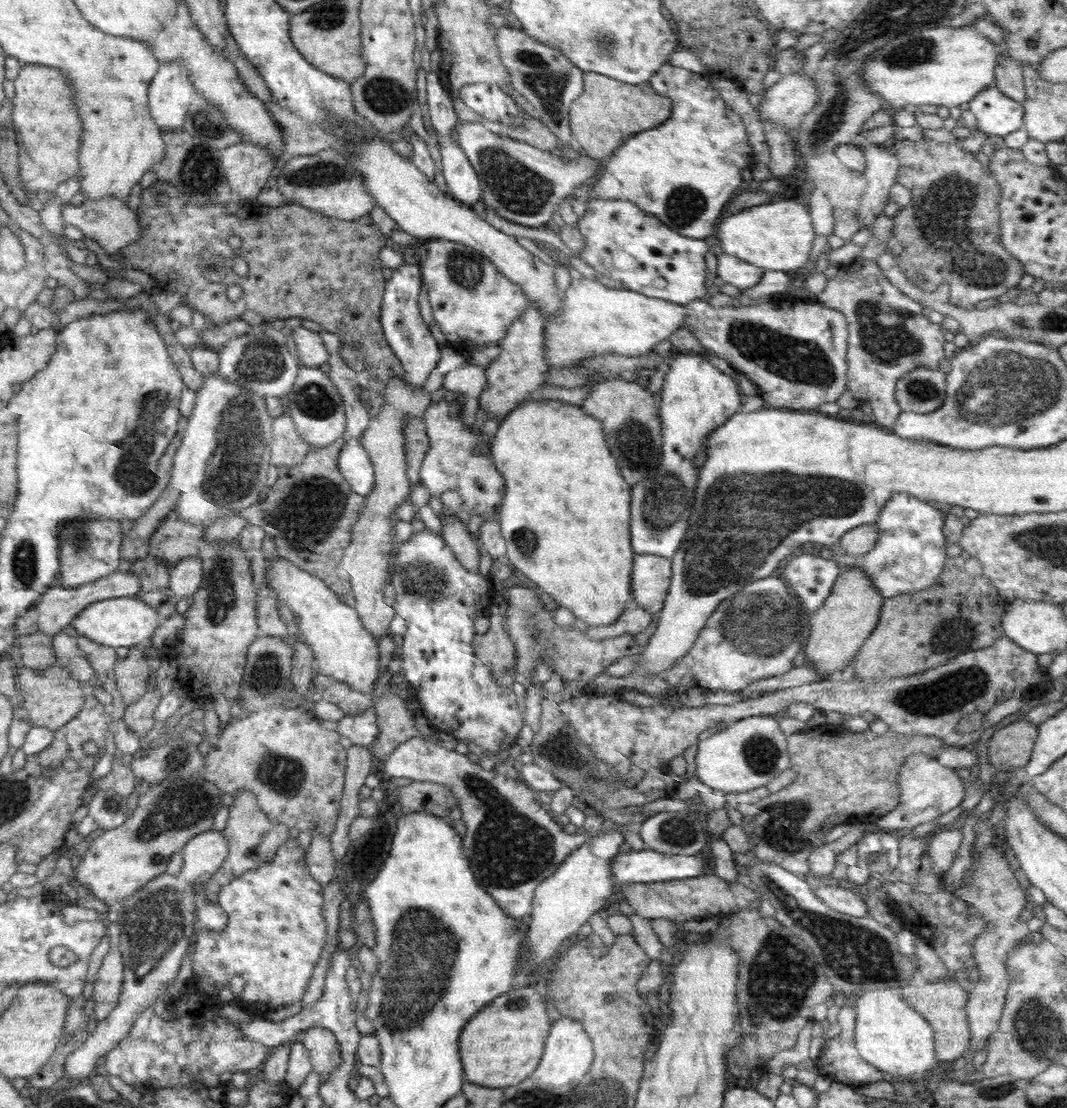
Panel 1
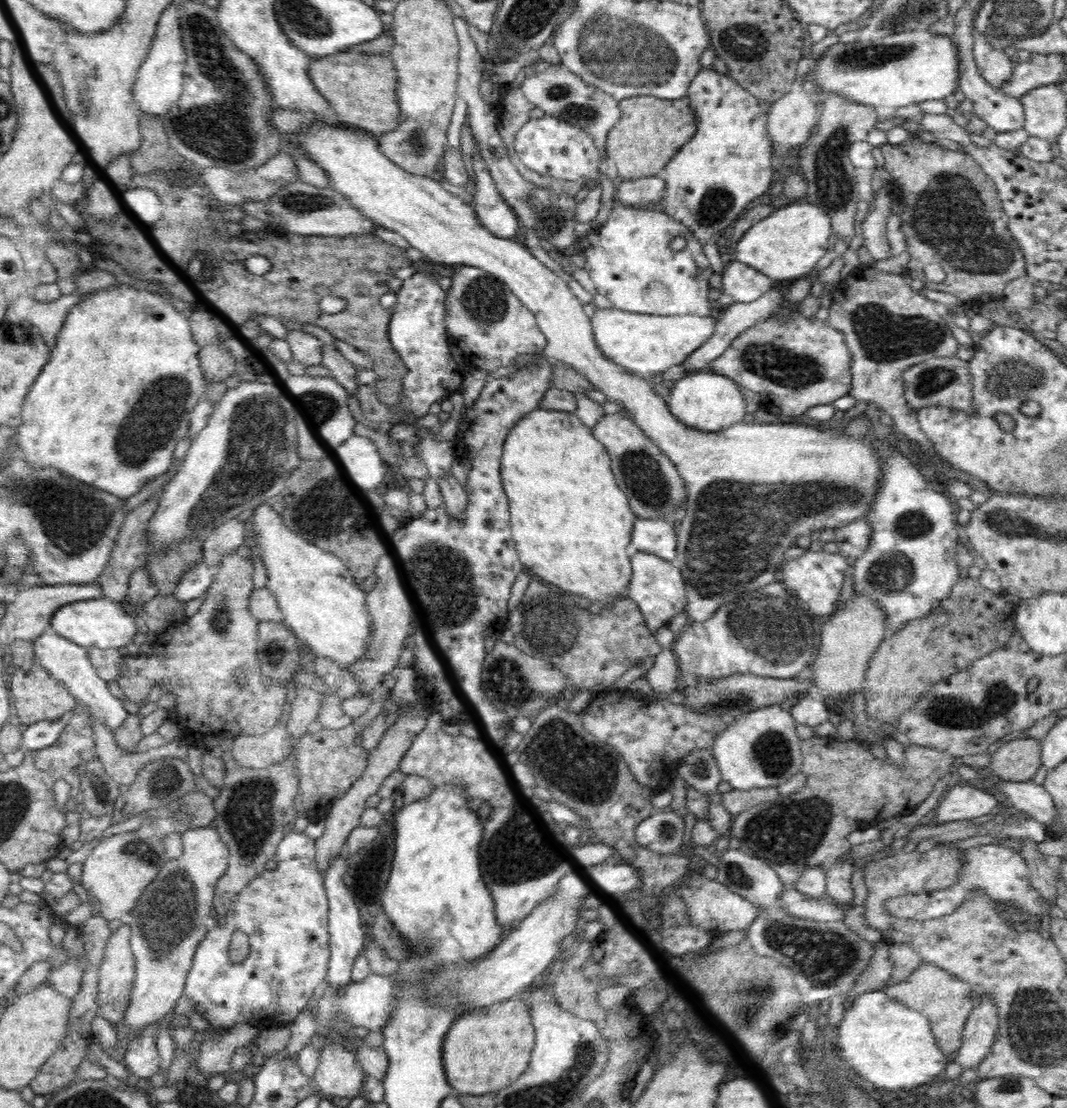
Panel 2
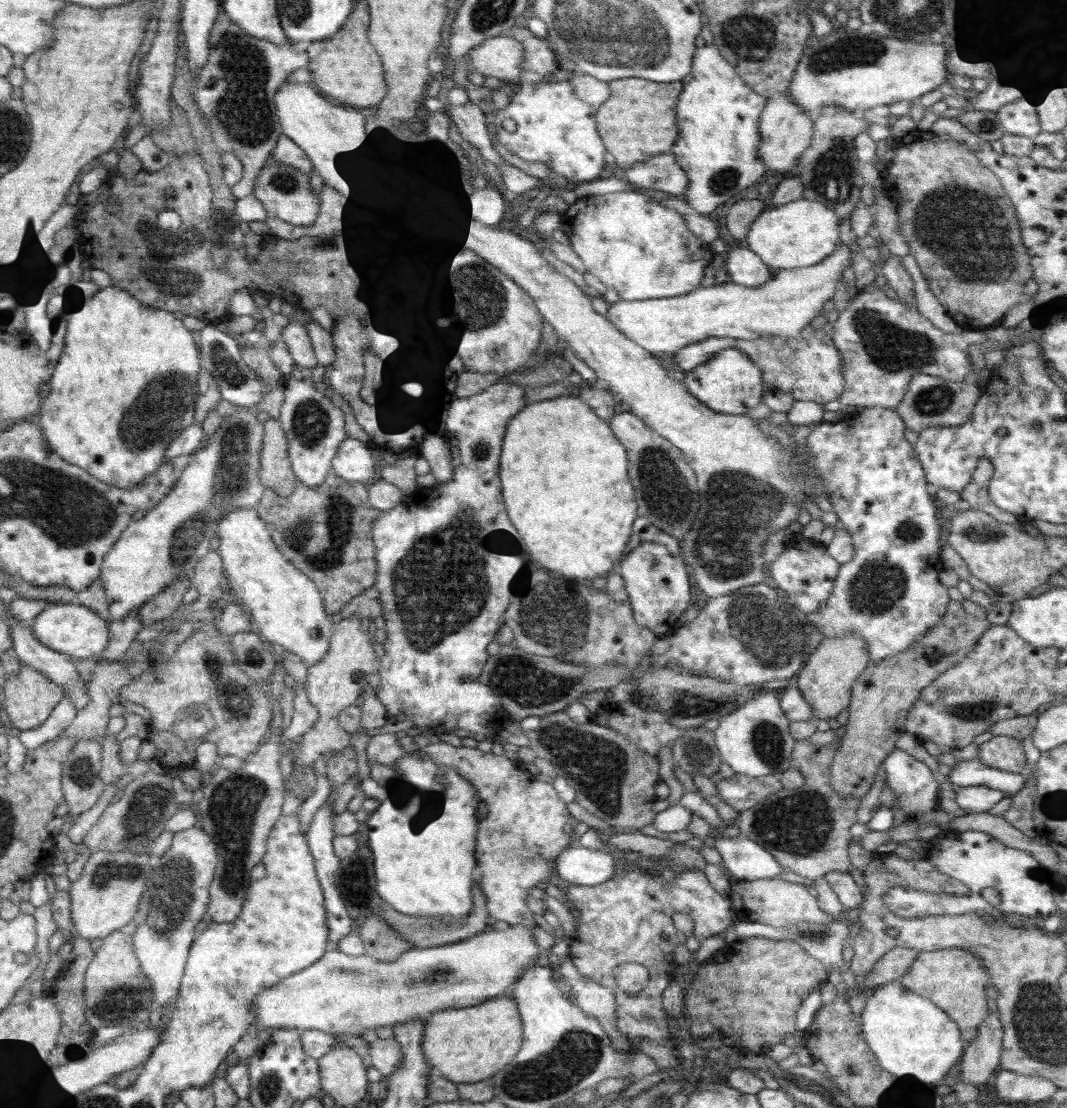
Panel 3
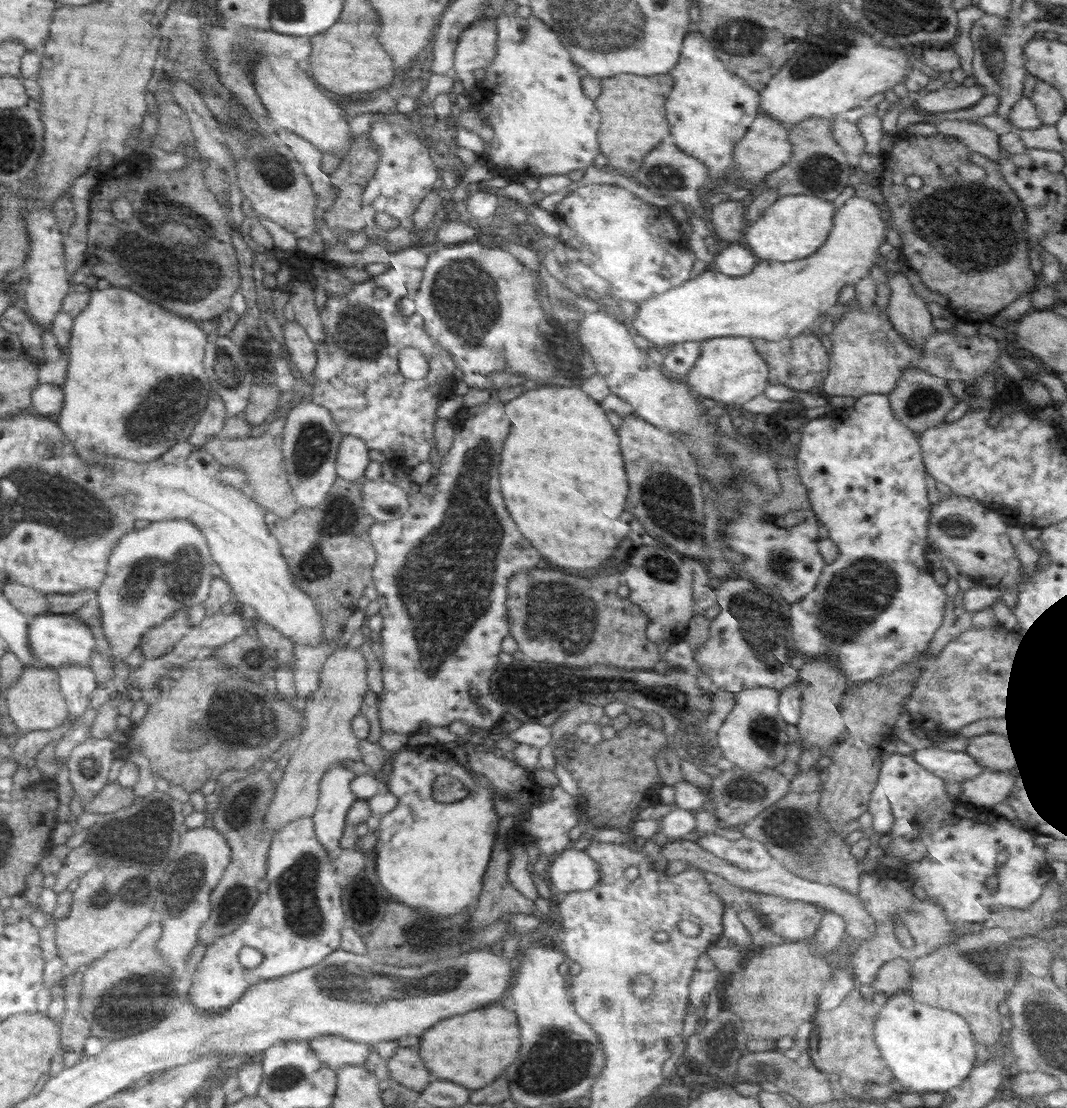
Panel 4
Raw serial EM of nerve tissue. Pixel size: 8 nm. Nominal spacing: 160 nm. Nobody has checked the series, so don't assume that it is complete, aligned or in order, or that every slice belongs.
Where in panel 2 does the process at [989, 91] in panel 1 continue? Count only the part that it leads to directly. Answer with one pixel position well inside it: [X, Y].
[1004, 114]

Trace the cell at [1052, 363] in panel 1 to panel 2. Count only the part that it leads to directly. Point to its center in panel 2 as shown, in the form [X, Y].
[1009, 366]

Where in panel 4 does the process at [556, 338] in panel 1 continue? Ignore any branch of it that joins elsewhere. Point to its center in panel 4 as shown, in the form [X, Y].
[778, 301]

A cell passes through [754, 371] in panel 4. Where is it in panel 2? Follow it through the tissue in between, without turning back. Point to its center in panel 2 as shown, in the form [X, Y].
[710, 403]

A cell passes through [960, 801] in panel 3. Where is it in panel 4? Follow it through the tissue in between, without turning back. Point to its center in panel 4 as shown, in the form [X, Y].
[991, 788]

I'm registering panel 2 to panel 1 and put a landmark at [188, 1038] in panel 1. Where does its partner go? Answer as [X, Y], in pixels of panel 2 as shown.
[195, 1043]

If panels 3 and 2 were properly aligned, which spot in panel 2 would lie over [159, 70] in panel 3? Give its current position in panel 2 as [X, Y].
[129, 72]

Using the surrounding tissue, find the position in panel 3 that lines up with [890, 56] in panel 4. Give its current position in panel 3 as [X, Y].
[896, 62]

